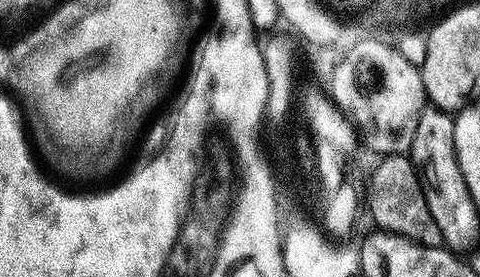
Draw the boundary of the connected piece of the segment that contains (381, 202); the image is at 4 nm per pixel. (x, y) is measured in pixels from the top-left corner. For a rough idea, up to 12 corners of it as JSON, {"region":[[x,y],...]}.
{"region":[[386,154],[368,182],[373,227],[423,246],[442,232],[408,154]]}

